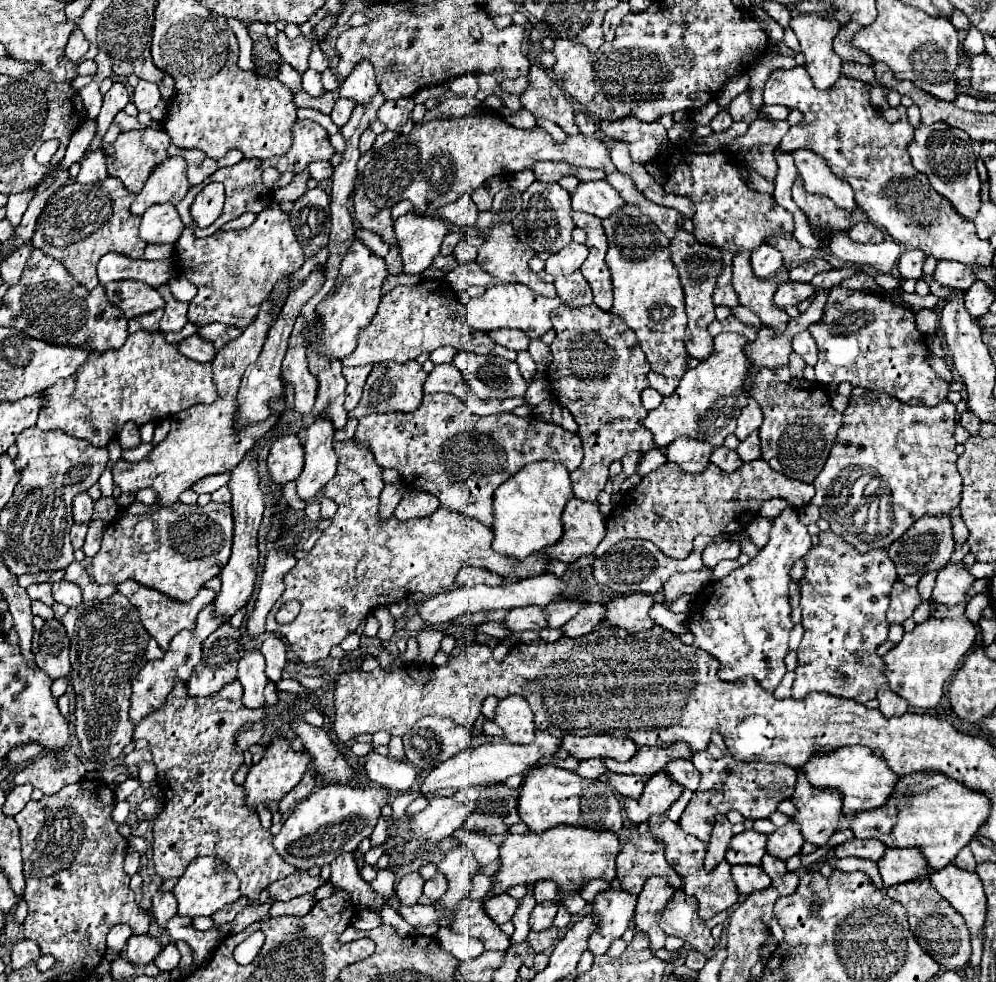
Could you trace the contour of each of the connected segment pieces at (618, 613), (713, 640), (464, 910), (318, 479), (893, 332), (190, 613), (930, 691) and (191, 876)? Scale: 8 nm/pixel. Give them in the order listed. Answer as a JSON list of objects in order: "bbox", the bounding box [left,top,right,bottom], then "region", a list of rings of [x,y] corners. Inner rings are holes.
[{"bbox":[605,594,655,632],"region":[[[633,594],[633,596],[617,596],[611,600],[607,608],[605,622],[609,626],[619,626],[627,632],[643,632],[655,626],[655,620],[651,620],[649,610],[655,604],[653,596],[645,594]]]},{"bbox":[689,508,811,692],"region":[[[785,508],[779,518],[773,520],[771,538],[765,548],[747,564],[721,580],[709,582],[695,598],[689,612],[689,630],[695,636],[693,646],[707,650],[719,660],[719,678],[733,682],[741,676],[755,676],[759,684],[773,692],[785,668],[785,654],[789,650],[791,604],[789,604],[789,570],[793,562],[805,556],[811,548],[811,536],[807,526],[799,522],[795,508]]]},{"bbox":[451,900,509,950],"region":[[[463,900],[457,920],[451,924],[451,930],[457,934],[471,934],[475,938],[481,938],[485,944],[485,950],[507,950],[509,948],[509,936],[501,932],[501,928],[485,914],[483,904],[477,900]]]},{"bbox":[297,418,337,500],"region":[[[317,418],[305,440],[305,468],[297,478],[297,494],[301,500],[311,500],[333,476],[337,470],[337,454],[333,450],[335,428],[329,420]]]},{"bbox":[809,286,949,406],"region":[[[835,286],[829,292],[823,318],[809,328],[813,334],[817,348],[819,348],[819,360],[815,366],[815,378],[821,384],[841,384],[851,382],[853,386],[861,386],[865,390],[881,390],[889,396],[895,396],[897,400],[905,404],[923,404],[923,406],[937,406],[939,402],[947,400],[949,394],[949,382],[937,376],[937,372],[929,366],[929,360],[925,356],[927,346],[923,334],[915,326],[915,314],[893,302],[885,294],[869,294],[859,290],[849,290],[843,286]]]},{"bbox":[117,580,217,650],"region":[[[127,580],[123,584],[117,584],[117,590],[127,596],[131,600],[131,604],[139,610],[141,614],[141,624],[145,626],[145,630],[151,634],[151,638],[155,638],[161,646],[161,650],[167,650],[169,648],[169,642],[175,634],[179,634],[181,630],[193,630],[195,628],[195,620],[197,620],[197,614],[215,600],[217,592],[215,590],[209,590],[209,588],[201,588],[199,594],[195,596],[193,602],[177,602],[161,592],[155,592],[135,580]]]},{"bbox":[883,616,975,708],"region":[[[967,616],[943,620],[929,618],[927,622],[917,624],[913,632],[905,634],[903,640],[883,656],[885,676],[891,690],[915,708],[935,708],[943,696],[945,684],[955,672],[955,666],[973,646],[975,636],[975,624],[969,622]]]},{"bbox":[173,858,241,918],"region":[[[195,858],[185,874],[179,878],[177,886],[173,888],[173,894],[177,898],[177,904],[179,904],[179,914],[181,916],[189,916],[189,918],[195,918],[195,916],[211,916],[213,912],[221,910],[225,904],[231,904],[233,900],[239,900],[241,898],[241,892],[239,892],[239,880],[235,876],[235,872],[225,864],[221,862],[221,858]]]}]

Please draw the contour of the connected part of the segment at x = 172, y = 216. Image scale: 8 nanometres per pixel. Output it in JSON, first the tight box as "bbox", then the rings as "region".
{"bbox":[139,204,183,244],"region":[[[157,204],[143,214],[139,236],[149,244],[175,244],[183,228],[175,204]]]}

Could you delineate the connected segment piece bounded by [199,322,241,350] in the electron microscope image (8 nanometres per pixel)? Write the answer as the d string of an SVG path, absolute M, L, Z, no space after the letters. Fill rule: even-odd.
M213 322L213 324L201 326L199 328L199 336L201 338L205 336L205 340L211 340L215 344L215 348L221 350L225 344L229 344L231 340L241 336L241 328L227 326L227 324L221 324L221 322Z

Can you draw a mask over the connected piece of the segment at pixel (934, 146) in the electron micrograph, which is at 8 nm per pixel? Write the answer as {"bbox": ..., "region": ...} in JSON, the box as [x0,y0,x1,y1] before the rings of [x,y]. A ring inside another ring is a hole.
{"bbox":[909,124,979,220],"region":[[[931,124],[915,130],[915,138],[909,144],[909,154],[913,160],[913,166],[925,174],[935,188],[937,194],[947,198],[951,206],[965,218],[975,220],[975,214],[979,210],[979,174],[975,170],[975,156],[971,148],[971,138],[957,128],[951,128],[949,124]]]}

